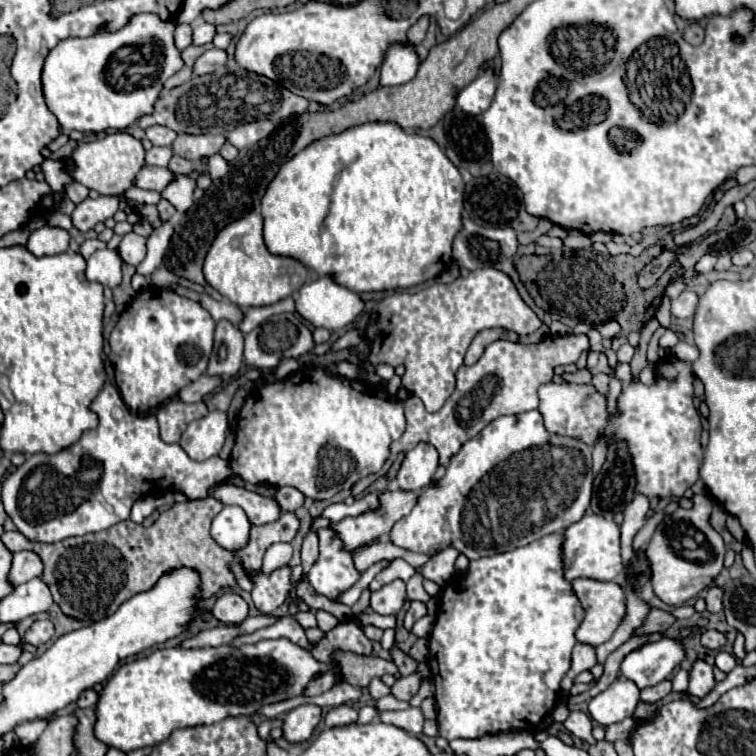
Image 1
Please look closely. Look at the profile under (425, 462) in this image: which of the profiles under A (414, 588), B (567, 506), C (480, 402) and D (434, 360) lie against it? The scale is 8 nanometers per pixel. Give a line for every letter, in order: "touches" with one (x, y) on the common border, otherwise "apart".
A: apart
B: touches (428, 484)
C: touches (432, 446)
D: apart

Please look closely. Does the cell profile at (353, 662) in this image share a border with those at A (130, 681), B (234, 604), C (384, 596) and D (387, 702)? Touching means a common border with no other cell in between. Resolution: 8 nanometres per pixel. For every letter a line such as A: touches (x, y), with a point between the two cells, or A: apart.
A: touches (339, 667)
B: apart
C: apart
D: apart

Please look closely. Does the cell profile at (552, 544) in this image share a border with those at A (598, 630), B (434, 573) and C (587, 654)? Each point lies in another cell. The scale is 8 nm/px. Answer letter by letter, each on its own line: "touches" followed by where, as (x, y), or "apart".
A: touches (581, 609)
B: touches (449, 580)
C: touches (568, 668)

